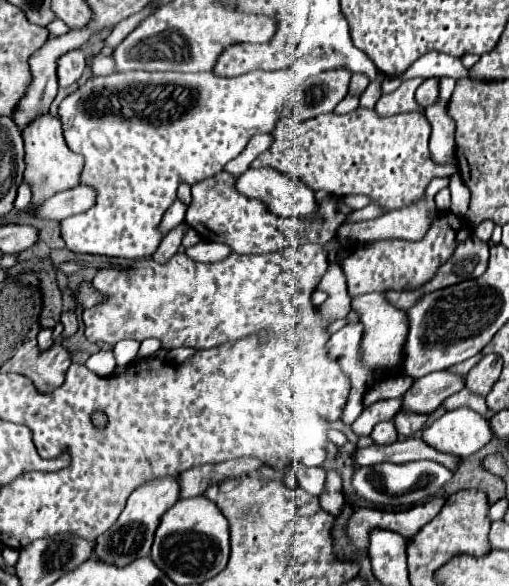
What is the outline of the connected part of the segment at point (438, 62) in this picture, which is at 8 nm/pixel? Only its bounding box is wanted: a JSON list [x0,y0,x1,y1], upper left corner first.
[398,51,468,81]

